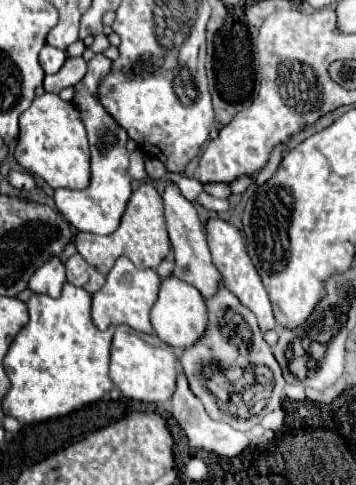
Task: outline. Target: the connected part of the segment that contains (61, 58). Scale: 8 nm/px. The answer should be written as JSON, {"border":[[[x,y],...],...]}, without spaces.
{"border":[[[46,44],[42,50],[40,50],[40,64],[44,68],[46,74],[56,74],[62,64],[66,62],[66,52],[60,50],[60,48],[54,48],[50,44]]]}

